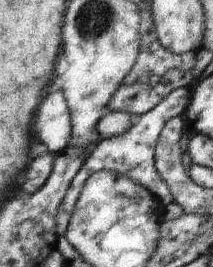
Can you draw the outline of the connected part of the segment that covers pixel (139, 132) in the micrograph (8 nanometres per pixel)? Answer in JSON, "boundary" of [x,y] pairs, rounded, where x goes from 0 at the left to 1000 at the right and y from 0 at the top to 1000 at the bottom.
{"boundary":[[[897,330],[817,333],[775,371],[761,371],[709,408],[709,416],[629,442],[620,472],[592,494],[516,517],[465,521],[446,543],[427,551],[399,588],[390,618],[333,674],[324,708],[310,715],[286,768],[277,768],[258,854],[268,888],[310,880],[329,813],[347,798],[357,753],[408,670],[418,670],[418,659],[437,655],[437,648],[474,637],[545,640],[634,674],[671,700],[685,700],[770,772],[817,753],[784,689],[756,670],[746,644],[728,633],[723,566],[775,457],[808,438],[854,434],[854,423],[873,412],[878,390],[892,386],[897,360]]]}

